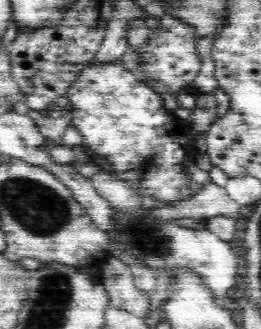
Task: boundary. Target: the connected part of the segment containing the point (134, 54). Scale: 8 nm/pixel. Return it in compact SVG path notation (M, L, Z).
M165 17L161 22L157 23L157 29L150 31L149 39L137 49L129 49L129 56L133 59L133 64L143 83L150 86L151 83L164 85L165 97L172 95L174 99L174 108L177 112L181 112L181 108L176 106L177 95L179 93L192 93L199 95L195 91L195 77L199 75L201 69L199 58L192 53L191 45L188 45L186 37L186 29L180 27L179 22L175 22L175 17Z

